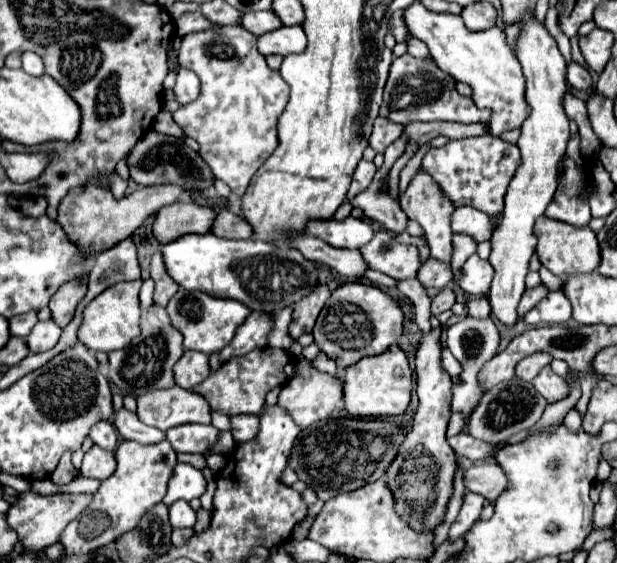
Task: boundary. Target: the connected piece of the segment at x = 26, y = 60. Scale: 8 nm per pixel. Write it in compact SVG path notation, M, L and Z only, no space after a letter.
M24 52L22 56L22 70L32 74L32 76L42 76L44 74L44 62L38 54L32 52Z

